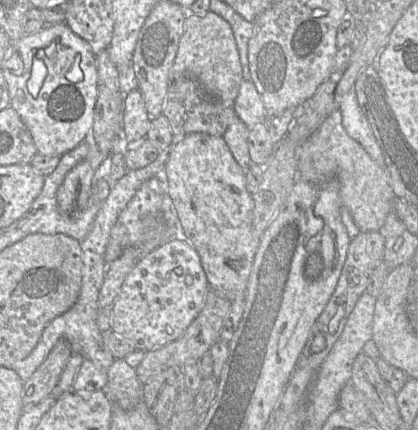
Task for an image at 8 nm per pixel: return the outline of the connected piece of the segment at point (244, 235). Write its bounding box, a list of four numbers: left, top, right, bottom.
[163,133,261,301]

